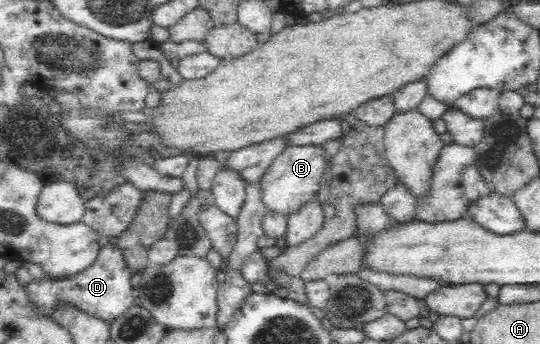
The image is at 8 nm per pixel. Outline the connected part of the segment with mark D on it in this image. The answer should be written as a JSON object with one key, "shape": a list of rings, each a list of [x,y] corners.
{"shape":[[[112,241],[100,248],[95,262],[84,271],[65,279],[51,279],[47,276],[41,280],[31,279],[24,288],[38,310],[42,310],[42,314],[45,312],[52,316],[58,301],[71,301],[89,316],[99,317],[110,323],[137,304],[130,281],[131,275],[122,250]]]}

